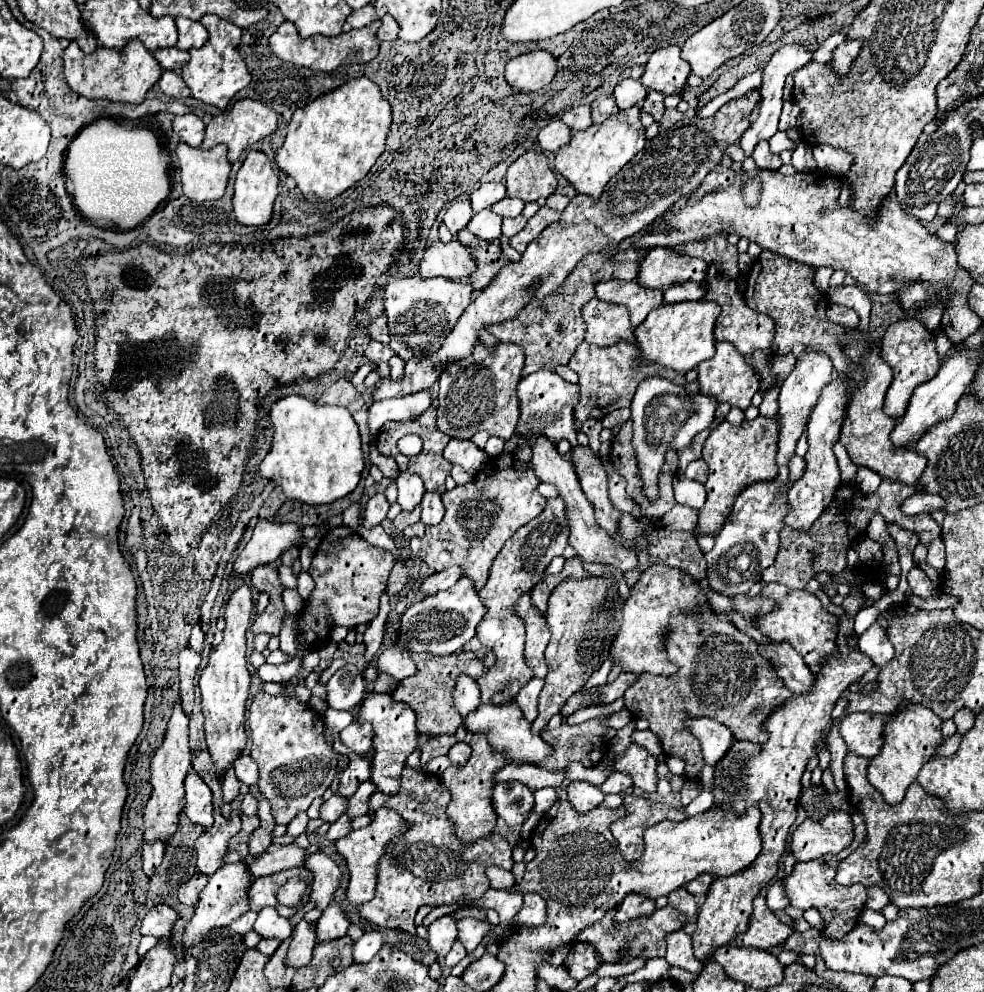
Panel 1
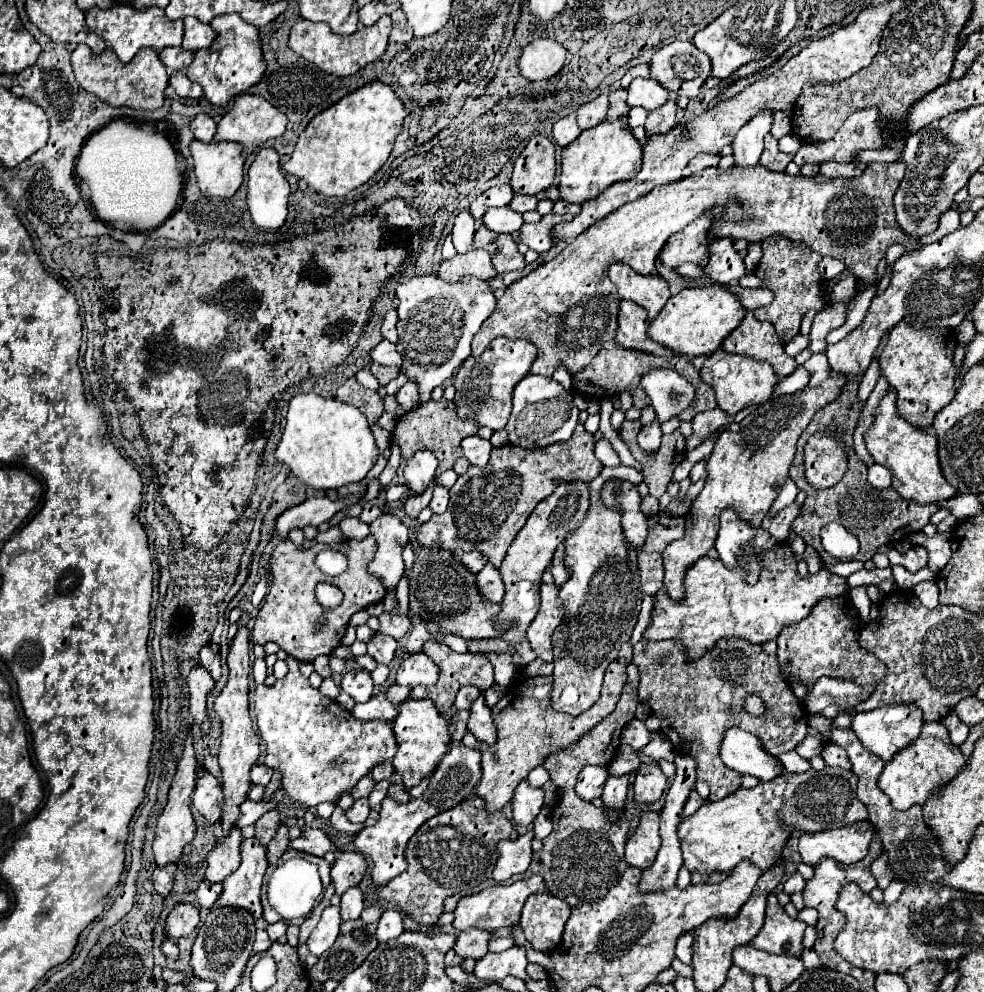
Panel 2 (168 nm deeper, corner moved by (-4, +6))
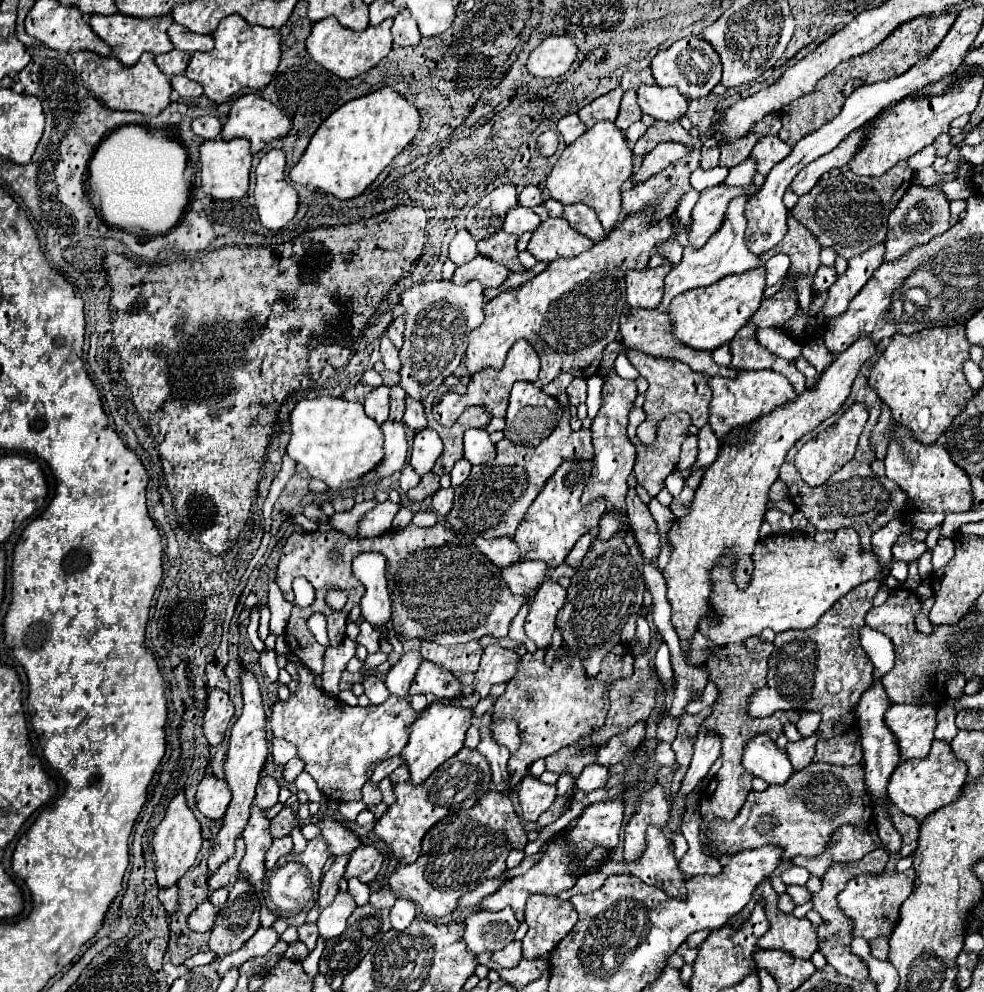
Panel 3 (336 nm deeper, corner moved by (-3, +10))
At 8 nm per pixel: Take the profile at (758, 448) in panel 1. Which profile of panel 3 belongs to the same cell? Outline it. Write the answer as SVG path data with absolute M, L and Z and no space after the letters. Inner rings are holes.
M861 338L849 346L843 354L835 356L833 364L821 374L813 388L805 388L795 400L777 406L773 412L759 416L757 420L733 428L721 442L717 460L705 470L703 480L695 492L691 512L677 518L669 528L669 542L673 544L673 556L663 570L667 582L667 600L673 608L673 628L681 640L683 652L689 648L689 640L697 632L701 616L709 610L709 568L723 554L723 548L733 548L739 560L739 572L735 576L737 586L745 586L751 576L751 554L759 540L759 528L763 524L769 488L779 478L779 468L785 462L789 448L813 430L819 422L835 414L851 392L851 384L861 364L877 352L871 340Z

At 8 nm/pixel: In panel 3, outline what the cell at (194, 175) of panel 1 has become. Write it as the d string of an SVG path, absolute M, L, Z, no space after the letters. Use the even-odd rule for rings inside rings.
M235 138L235 140L205 140L199 146L199 160L201 160L201 188L205 194L219 198L219 200L233 200L247 194L249 188L249 168L251 168L251 152L249 140Z

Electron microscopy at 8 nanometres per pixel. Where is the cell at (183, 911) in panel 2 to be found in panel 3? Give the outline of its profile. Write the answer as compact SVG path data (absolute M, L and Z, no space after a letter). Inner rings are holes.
M207 900L203 904L199 904L187 918L187 924L191 930L195 932L207 932L213 924L213 916L217 914L217 908Z

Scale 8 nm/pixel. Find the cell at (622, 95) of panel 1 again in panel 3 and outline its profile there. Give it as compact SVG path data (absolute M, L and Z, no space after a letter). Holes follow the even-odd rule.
M641 84L637 88L637 104L643 114L665 122L679 120L687 110L687 100L677 88L663 88L657 84Z

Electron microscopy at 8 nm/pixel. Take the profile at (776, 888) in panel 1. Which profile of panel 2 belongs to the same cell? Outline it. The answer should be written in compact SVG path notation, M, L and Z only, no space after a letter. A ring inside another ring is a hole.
M792 874L788 880L786 880L786 884L784 884L784 892L786 894L794 894L794 892L802 892L804 890L804 886L806 886L806 880L802 878L802 874Z

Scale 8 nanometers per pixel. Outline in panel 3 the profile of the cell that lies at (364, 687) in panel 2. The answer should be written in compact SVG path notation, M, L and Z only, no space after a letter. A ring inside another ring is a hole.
M367 676L363 680L363 690L365 690L365 696L371 700L371 704L381 704L389 696L383 680L377 678L377 676Z

